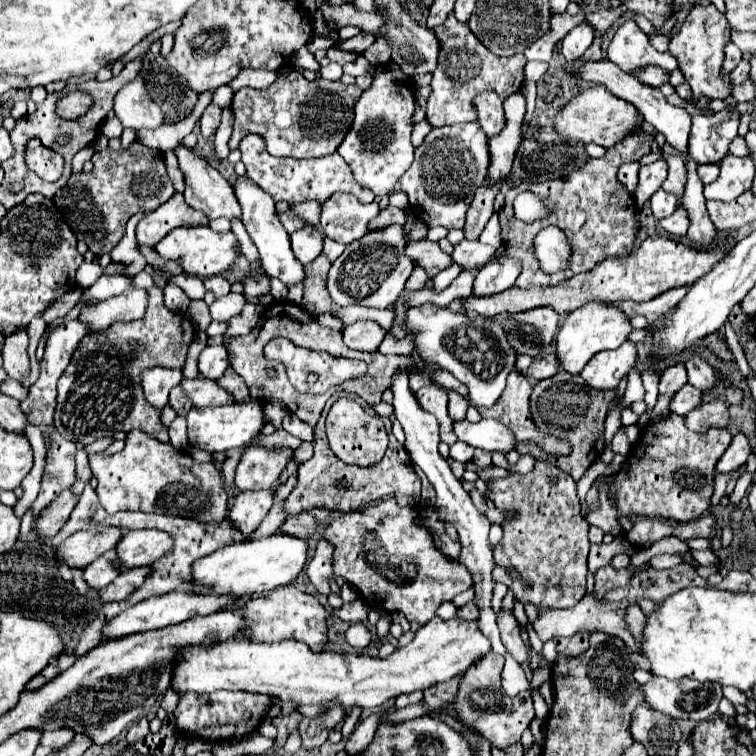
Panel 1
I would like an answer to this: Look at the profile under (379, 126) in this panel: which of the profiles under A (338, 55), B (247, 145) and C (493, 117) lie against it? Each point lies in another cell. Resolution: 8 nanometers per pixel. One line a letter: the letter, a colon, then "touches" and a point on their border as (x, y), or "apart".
A: apart
B: touches (353, 175)
C: apart

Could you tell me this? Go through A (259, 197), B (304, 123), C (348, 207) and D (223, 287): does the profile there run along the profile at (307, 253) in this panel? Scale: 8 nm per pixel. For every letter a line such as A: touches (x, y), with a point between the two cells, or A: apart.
A: touches (293, 252)
B: apart
C: touches (321, 231)
D: apart

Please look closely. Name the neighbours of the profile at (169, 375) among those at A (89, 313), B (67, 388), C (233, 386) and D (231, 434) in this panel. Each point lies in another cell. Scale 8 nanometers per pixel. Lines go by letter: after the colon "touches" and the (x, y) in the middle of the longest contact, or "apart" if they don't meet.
A: apart
B: touches (142, 386)
C: apart
D: apart

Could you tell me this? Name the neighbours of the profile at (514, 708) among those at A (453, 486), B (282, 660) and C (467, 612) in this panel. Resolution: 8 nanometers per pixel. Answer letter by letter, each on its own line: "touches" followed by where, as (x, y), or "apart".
A: touches (519, 693)
B: touches (475, 663)
C: apart

